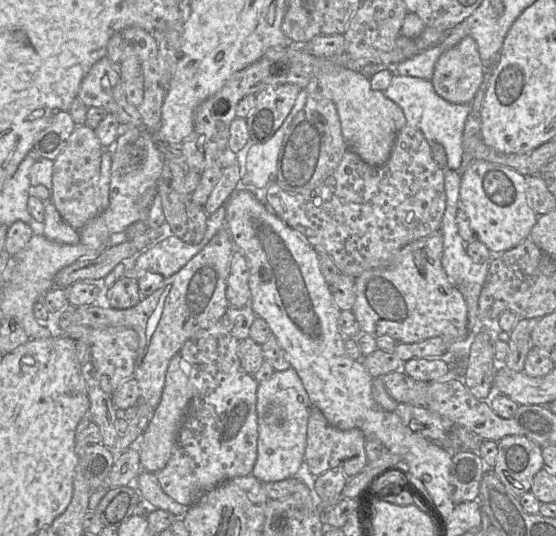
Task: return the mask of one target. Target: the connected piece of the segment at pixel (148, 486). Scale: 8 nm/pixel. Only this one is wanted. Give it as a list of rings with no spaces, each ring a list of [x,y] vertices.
[[[142,470],[137,477],[136,485],[143,497],[143,501],[150,508],[166,510],[175,516],[175,520],[183,519],[190,507],[177,503],[164,493],[156,473]]]

